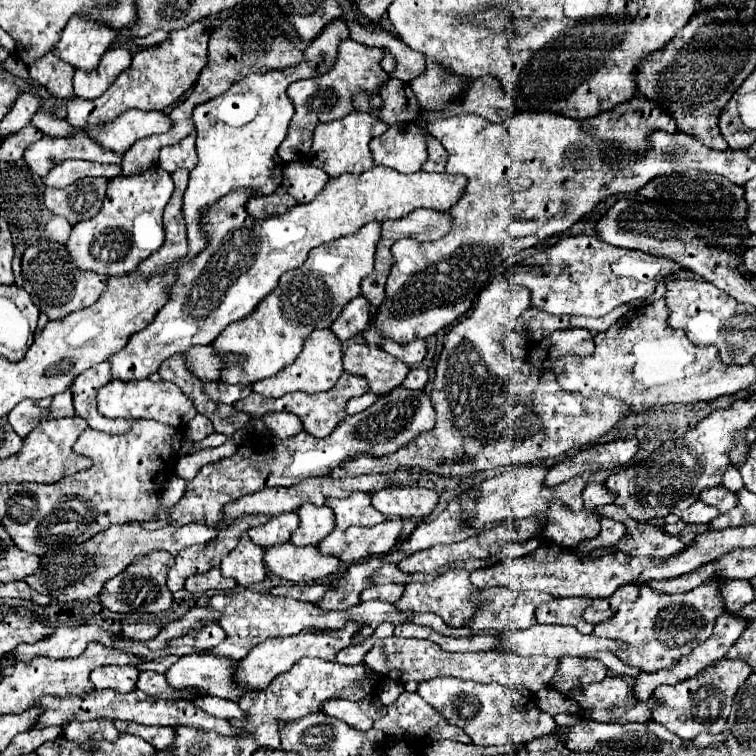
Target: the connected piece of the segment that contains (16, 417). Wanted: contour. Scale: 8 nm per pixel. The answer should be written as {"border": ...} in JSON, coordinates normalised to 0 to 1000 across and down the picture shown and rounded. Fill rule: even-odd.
{"border":[[[30,529],[25,532],[15,545],[12,545],[12,561],[17,563],[17,569],[30,579],[36,577],[54,553],[62,550],[60,540],[52,540],[44,529]]]}

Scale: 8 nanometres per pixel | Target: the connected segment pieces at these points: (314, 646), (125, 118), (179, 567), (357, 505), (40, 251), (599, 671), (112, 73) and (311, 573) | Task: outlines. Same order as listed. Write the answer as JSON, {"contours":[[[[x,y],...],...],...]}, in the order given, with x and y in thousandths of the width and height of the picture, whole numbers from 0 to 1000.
{"contours":[[[[459,823],[451,833],[419,833],[419,831],[406,831],[401,836],[396,836],[393,841],[382,841],[382,844],[364,844],[364,847],[351,847],[348,852],[337,854],[324,873],[319,873],[313,878],[313,889],[311,889],[311,902],[319,907],[332,907],[337,913],[351,910],[364,894],[380,889],[390,876],[396,876],[401,868],[409,870],[425,870],[425,873],[440,873],[443,865],[459,854],[464,854],[464,844],[480,831],[480,825],[472,823]]],[[[168,146],[149,161],[136,164],[136,169],[118,169],[120,183],[131,185],[136,196],[165,204],[181,185],[200,177],[216,177],[226,172],[226,159],[218,148],[189,148]]],[[[324,680],[311,685],[298,701],[292,701],[276,720],[269,722],[250,722],[234,733],[231,749],[224,754],[221,775],[226,783],[234,783],[242,778],[245,767],[255,759],[269,759],[282,749],[290,749],[292,741],[313,722],[316,709],[348,690],[353,690],[356,683],[348,680]]],[[[467,651],[459,659],[435,659],[430,667],[443,677],[443,693],[451,701],[459,701],[464,696],[496,696],[512,688],[491,669],[488,651]]],[[[52,317],[41,323],[30,336],[30,381],[46,397],[49,407],[65,418],[65,423],[86,421],[97,410],[126,402],[131,392],[139,386],[142,370],[144,365],[104,357],[97,349],[89,325],[81,320]]],[[[747,868],[739,876],[739,889],[731,894],[729,899],[729,910],[750,918],[761,910],[766,910],[769,905],[784,905],[784,902],[795,902],[803,894],[803,884],[792,876],[792,873],[771,873],[771,870],[755,870]]],[[[147,63],[142,71],[136,71],[126,93],[120,95],[99,93],[99,101],[97,101],[99,127],[104,130],[134,127],[171,85],[173,85],[173,71],[165,63]]],[[[380,717],[374,722],[353,725],[348,746],[369,765],[385,770],[411,770],[446,757],[451,741],[422,733],[417,722],[390,722]]]]}

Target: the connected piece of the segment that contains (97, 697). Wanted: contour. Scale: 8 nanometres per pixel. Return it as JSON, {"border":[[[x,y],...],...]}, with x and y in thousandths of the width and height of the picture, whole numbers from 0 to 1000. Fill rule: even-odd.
{"border":[[[134,913],[134,915],[120,915],[115,921],[57,921],[52,931],[57,937],[57,947],[52,947],[52,958],[46,963],[62,963],[62,960],[89,960],[91,955],[112,955],[112,952],[128,952],[128,950],[147,950],[147,952],[176,952],[192,960],[253,960],[263,966],[284,966],[295,974],[327,974],[324,966],[316,966],[306,960],[295,950],[284,950],[263,937],[255,934],[253,926],[221,926],[221,923],[200,923],[189,921],[184,915],[171,915],[160,918],[152,913]]]}

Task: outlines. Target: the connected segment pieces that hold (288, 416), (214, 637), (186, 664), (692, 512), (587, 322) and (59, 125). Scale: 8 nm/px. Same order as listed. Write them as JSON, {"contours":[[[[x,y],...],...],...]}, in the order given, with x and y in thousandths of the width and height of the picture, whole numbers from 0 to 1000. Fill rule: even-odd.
{"contours":[[[[358,545],[358,548],[351,548],[345,556],[348,556],[353,571],[369,582],[380,582],[380,579],[401,571],[398,553],[385,545]]],[[[279,825],[279,831],[269,831],[269,836],[253,836],[253,841],[239,841],[237,847],[226,847],[224,854],[239,854],[247,852],[263,860],[271,857],[284,857],[298,847],[298,833],[290,825]]],[[[250,865],[237,870],[237,876],[218,889],[218,894],[234,913],[255,910],[258,905],[274,905],[274,876],[266,865]]],[[[922,661],[919,667],[914,667],[914,672],[898,677],[898,685],[906,688],[906,690],[911,690],[911,693],[938,693],[946,683],[951,683],[951,675],[930,667],[927,661]]],[[[829,402],[813,407],[813,413],[806,413],[803,418],[795,418],[795,421],[769,421],[769,418],[758,418],[755,421],[755,431],[761,434],[776,434],[782,439],[800,439],[806,437],[821,418],[827,418],[835,407]]],[[[49,148],[41,159],[41,164],[46,164],[54,175],[60,175],[62,180],[89,180],[97,175],[97,169],[89,164],[89,159],[83,156],[73,156],[67,151],[57,151]]]]}

